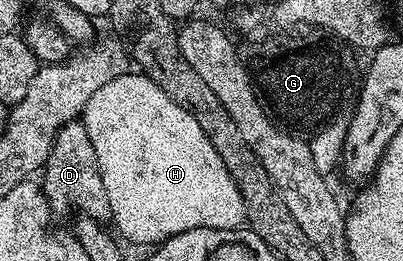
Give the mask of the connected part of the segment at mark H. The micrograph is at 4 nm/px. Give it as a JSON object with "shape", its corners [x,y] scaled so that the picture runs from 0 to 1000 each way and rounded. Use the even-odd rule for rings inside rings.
{"shape":[[[295,287],[283,310],[253,326],[253,341],[223,372],[203,467],[213,479],[213,510],[223,510],[233,586],[243,586],[253,709],[263,709],[263,755],[273,755],[275,851],[288,851],[290,877],[323,927],[395,939],[427,900],[462,893],[462,877],[586,877],[608,851],[596,732],[561,632],[551,632],[541,571],[521,556],[521,525],[501,510],[501,479],[481,464],[476,437],[434,395],[365,287]]]}

